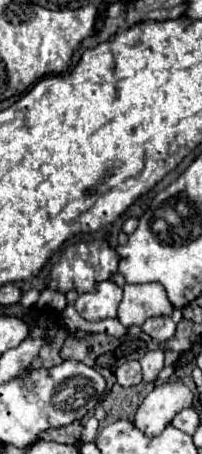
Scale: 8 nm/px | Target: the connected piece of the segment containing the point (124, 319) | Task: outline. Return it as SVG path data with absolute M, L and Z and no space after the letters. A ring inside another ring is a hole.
M126 284L118 320L124 326L142 326L152 316L172 316L172 310L174 306L160 284Z

